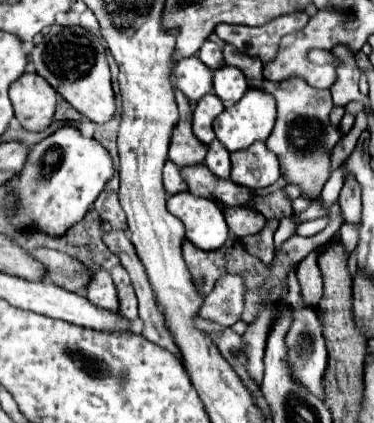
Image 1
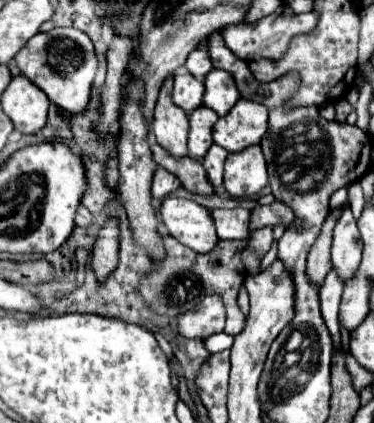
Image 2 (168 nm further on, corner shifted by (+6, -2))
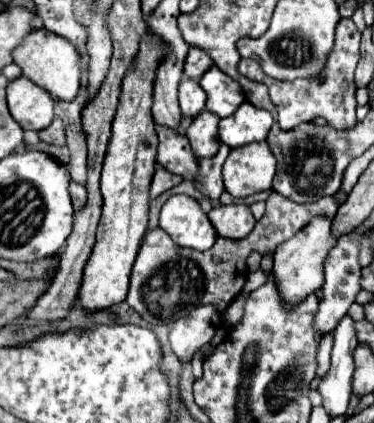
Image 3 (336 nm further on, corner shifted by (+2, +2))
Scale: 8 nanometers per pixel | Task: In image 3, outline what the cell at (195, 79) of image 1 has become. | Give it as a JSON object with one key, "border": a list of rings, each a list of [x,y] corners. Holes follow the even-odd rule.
{"border":[[[185,77],[179,85],[179,105],[181,113],[195,117],[205,109],[205,91],[201,89],[199,81]]]}

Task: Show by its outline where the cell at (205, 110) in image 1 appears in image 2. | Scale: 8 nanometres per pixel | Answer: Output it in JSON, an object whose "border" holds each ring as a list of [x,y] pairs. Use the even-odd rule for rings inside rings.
{"border":[[[197,107],[191,115],[189,115],[189,157],[193,159],[203,159],[205,153],[209,151],[209,147],[213,145],[211,139],[211,129],[217,123],[217,113],[213,109],[207,107]]]}

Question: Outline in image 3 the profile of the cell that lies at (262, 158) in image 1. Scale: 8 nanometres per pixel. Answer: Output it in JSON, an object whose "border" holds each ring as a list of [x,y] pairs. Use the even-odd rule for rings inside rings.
{"border":[[[267,141],[231,149],[223,165],[225,189],[233,197],[247,197],[271,189],[273,175],[275,175],[275,157]]]}

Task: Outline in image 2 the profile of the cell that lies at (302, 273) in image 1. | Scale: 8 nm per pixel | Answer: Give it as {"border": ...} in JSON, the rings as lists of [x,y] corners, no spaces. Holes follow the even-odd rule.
{"border":[[[349,201],[345,205],[329,211],[329,215],[325,219],[325,225],[321,225],[321,233],[319,233],[315,245],[309,251],[307,273],[309,273],[311,281],[317,283],[317,285],[323,285],[325,275],[331,271],[331,261],[329,261],[329,255],[331,255],[331,235],[333,235],[333,227],[335,227],[335,223],[341,217],[341,211],[345,207],[349,207]]]}

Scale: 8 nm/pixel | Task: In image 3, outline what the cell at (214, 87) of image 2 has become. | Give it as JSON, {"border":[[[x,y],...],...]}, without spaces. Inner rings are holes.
{"border":[[[213,65],[203,77],[201,77],[201,87],[207,93],[207,105],[205,109],[213,111],[219,117],[229,117],[237,111],[237,107],[245,101],[243,89],[233,81],[227,73],[217,69]]]}

